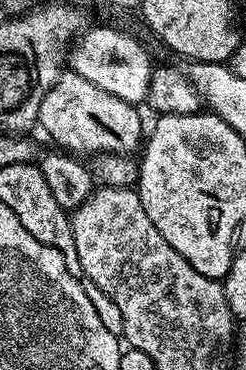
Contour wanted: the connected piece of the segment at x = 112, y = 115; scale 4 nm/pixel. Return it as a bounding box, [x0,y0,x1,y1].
[38,69,145,157]

